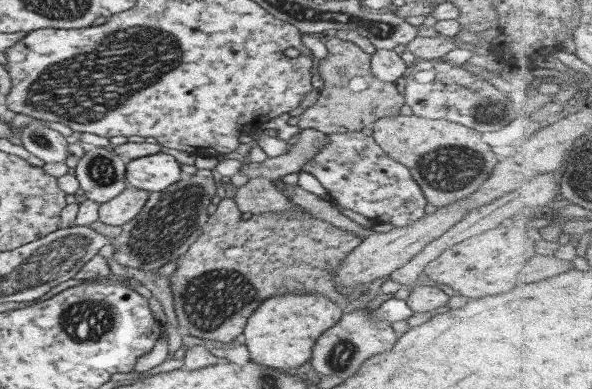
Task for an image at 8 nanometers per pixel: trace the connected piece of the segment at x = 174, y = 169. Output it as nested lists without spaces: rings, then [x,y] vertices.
[[[162,152],[139,157],[126,165],[129,187],[148,192],[163,191],[183,176],[181,165],[175,158]]]

